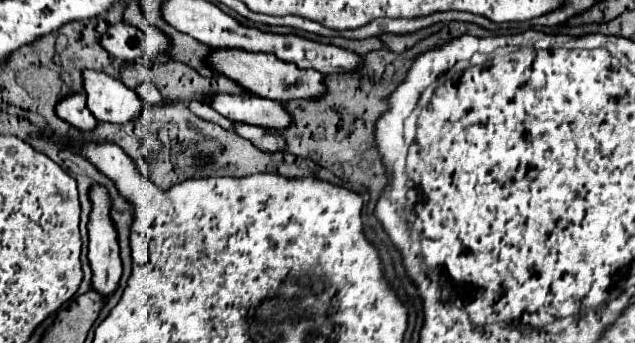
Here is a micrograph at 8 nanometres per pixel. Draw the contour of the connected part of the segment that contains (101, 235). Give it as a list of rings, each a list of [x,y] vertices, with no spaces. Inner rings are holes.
[[[93,184],[89,190],[89,200],[93,204],[91,216],[89,216],[89,262],[93,268],[93,282],[91,286],[101,292],[103,296],[109,296],[121,278],[121,258],[119,258],[119,242],[117,242],[117,228],[113,222],[109,222],[109,190],[103,184]]]

